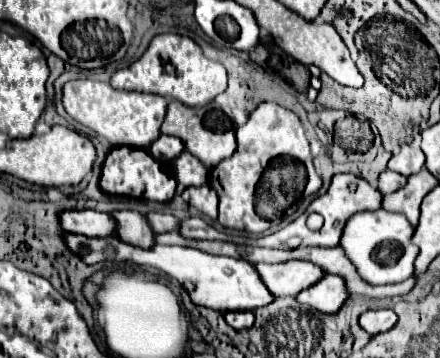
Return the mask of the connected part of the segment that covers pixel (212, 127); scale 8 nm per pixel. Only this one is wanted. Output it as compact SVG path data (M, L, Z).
M170 100L166 118L162 122L162 134L176 136L184 142L186 150L200 158L206 168L214 168L218 162L230 158L236 150L236 138L234 138L234 120L230 118L230 110L226 106L218 106L214 102L202 106L202 108L190 108L182 102Z

